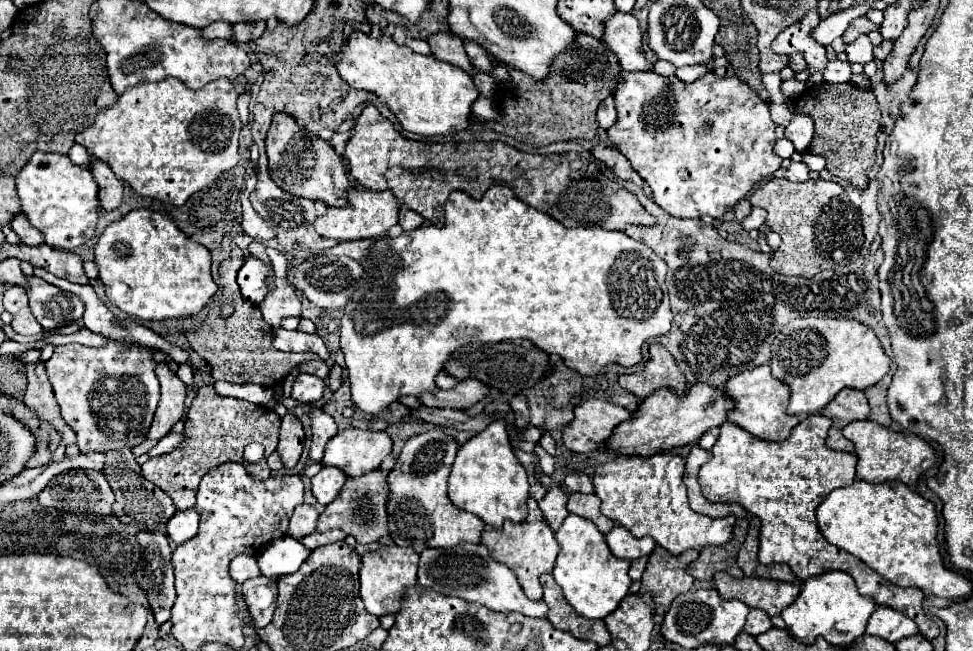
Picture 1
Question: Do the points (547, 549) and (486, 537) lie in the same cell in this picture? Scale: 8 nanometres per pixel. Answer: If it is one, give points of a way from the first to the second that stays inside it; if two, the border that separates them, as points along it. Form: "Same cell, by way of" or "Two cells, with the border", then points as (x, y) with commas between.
Same cell, by way of (547, 551), (540, 549)

